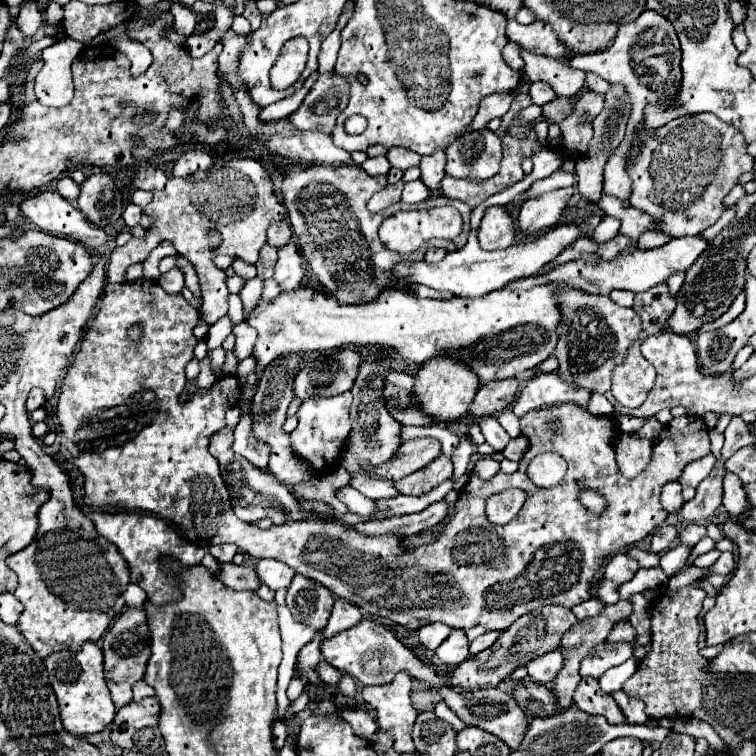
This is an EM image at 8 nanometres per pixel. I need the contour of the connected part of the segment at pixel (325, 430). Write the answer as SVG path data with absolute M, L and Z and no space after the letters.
M343 392L337 396L313 396L303 400L297 416L299 416L299 426L291 434L293 440L293 450L295 454L301 454L303 460L311 464L313 470L331 470L345 446L345 440L351 432L351 420L349 420L349 408L351 408L353 396L351 392Z

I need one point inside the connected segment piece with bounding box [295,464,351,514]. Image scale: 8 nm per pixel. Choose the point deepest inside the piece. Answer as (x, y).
(323, 487)

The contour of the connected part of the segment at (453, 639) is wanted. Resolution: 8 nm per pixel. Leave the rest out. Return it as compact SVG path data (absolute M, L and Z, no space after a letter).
M453 630L449 638L435 650L443 664L461 664L469 658L469 642L463 630Z

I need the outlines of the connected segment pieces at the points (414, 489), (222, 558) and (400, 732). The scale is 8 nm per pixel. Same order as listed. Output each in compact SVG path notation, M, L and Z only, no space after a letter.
M441 454L431 464L417 470L415 474L411 474L403 480L397 480L395 490L399 494L421 496L421 494L427 494L429 490L433 490L435 486L439 486L441 482L451 480L451 478L453 478L453 462L449 456Z
M231 544L211 546L211 548L209 548L209 554L211 554L217 562L225 564L225 562L231 562L231 560L233 560L233 556L237 554L237 546L231 546Z
M406 672L397 673L390 683L366 686L362 691L364 701L377 712L379 728L395 736L393 748L399 752L415 752L412 730L417 711L409 700L411 691L412 680Z

